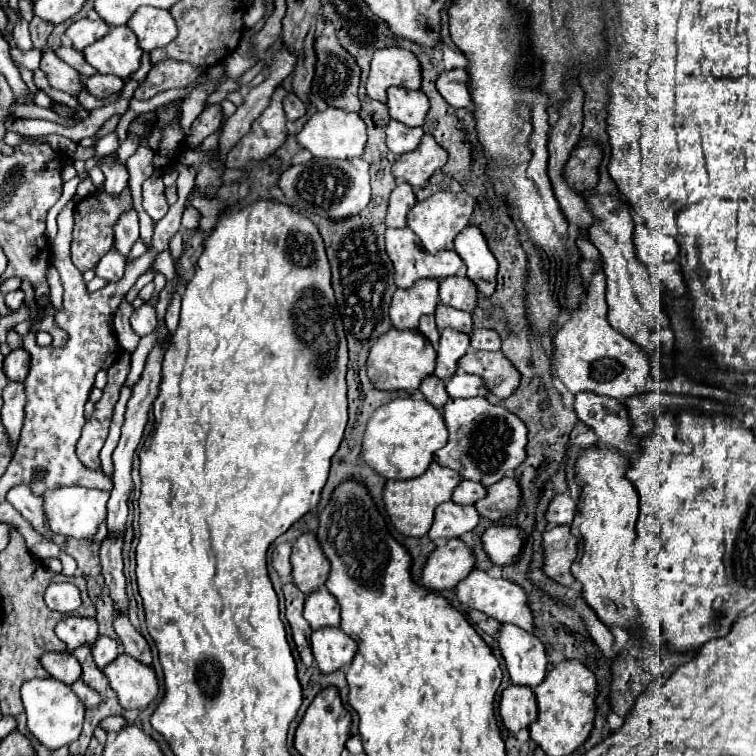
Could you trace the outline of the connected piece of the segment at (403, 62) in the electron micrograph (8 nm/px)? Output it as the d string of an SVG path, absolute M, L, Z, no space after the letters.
M401 47L377 49L371 61L371 71L367 79L367 95L385 101L387 87L397 85L405 89L421 87L421 67L417 57Z

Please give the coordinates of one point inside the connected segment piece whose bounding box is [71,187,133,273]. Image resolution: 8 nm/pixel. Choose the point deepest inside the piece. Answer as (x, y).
(94, 217)

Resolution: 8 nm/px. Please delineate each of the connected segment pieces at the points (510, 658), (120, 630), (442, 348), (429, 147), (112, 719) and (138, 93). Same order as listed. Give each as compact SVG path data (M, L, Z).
M503 623L495 641L505 659L511 683L535 689L545 679L545 647L535 635L517 625Z
M127 615L115 617L115 633L121 639L121 645L127 655L133 655L143 665L151 665L151 649L141 633L135 631L135 627L129 623Z
M455 329L441 331L433 373L443 381L451 379L453 373L457 371L457 361L467 353L467 347L469 347L469 335L459 333Z
M423 135L419 149L403 153L393 163L393 175L407 181L413 189L425 187L429 177L447 163L447 151L437 145L433 135Z
M109 715L109 717L105 717L105 719L101 719L101 729L107 733L107 735L111 735L111 733L117 733L117 731L121 731L123 727L125 727L125 717L117 717L117 715Z
M163 61L161 65L151 67L147 79L143 83L139 83L139 87L135 89L135 99L151 99L153 95L173 89L173 87L185 87L189 83L193 83L199 75L203 73L203 69L195 69L187 63L177 63L177 61Z

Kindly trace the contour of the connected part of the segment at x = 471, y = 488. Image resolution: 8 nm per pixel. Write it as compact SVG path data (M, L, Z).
M461 481L457 489L453 491L453 501L459 505L473 505L477 499L485 497L485 487L475 481Z

